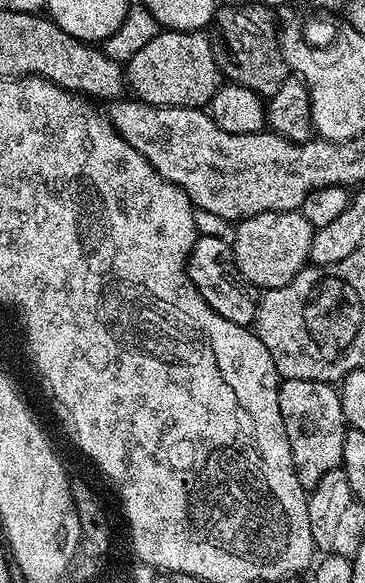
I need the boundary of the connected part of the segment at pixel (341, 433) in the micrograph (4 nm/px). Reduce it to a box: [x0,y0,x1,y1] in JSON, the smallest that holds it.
[279,380,349,489]

